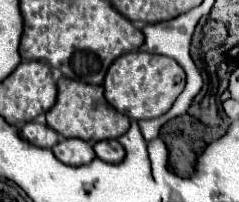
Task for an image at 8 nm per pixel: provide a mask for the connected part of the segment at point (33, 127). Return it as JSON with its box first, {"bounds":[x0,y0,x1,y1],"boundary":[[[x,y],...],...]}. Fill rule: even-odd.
{"bounds":[21,121,57,149],"boundary":[[[37,121],[25,123],[25,125],[21,127],[21,135],[23,135],[29,143],[33,143],[33,145],[37,145],[37,147],[47,147],[47,149],[51,149],[51,147],[57,143],[57,133],[55,133],[51,127],[47,127],[45,123],[37,123]]]}

